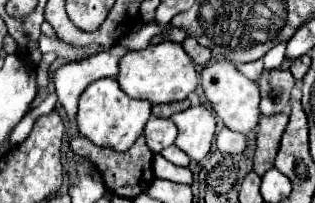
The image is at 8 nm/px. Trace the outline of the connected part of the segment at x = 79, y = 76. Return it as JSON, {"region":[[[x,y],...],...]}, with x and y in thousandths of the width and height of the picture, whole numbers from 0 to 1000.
{"region":[[[365,217],[362,236],[330,246],[324,266],[286,276],[254,305],[222,305],[171,345],[171,414],[184,433],[184,493],[203,512],[222,601],[222,650],[216,690],[251,665],[241,611],[241,562],[254,463],[286,424],[298,394],[317,384],[368,384],[375,374],[375,305],[406,246],[381,222]]]}

